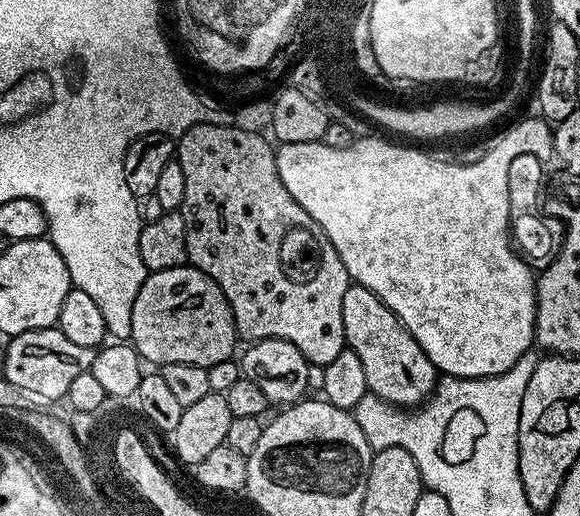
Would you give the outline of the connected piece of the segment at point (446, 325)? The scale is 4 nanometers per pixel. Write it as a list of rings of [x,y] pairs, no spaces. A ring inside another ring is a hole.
[[[532,110],[527,116],[520,112],[508,124],[508,129],[497,140],[492,140],[488,148],[484,148],[473,160],[465,164],[443,164],[432,156],[423,156],[412,148],[403,148],[400,144],[391,144],[388,140],[379,140],[376,134],[364,139],[353,139],[350,146],[335,148],[326,146],[322,142],[311,144],[310,142],[298,142],[297,144],[280,144],[276,152],[276,169],[280,180],[284,183],[289,196],[309,216],[307,219],[330,241],[338,258],[342,262],[349,277],[355,283],[361,284],[366,290],[370,290],[386,306],[386,310],[392,319],[400,325],[405,338],[415,351],[417,358],[430,373],[445,380],[457,382],[479,382],[482,380],[497,380],[502,376],[509,376],[517,371],[516,367],[528,356],[532,343],[538,340],[538,333],[532,328],[532,276],[528,276],[528,268],[520,260],[516,260],[516,252],[508,244],[508,227],[505,221],[505,181],[504,172],[512,156],[519,152],[537,153],[545,150],[546,145],[556,136],[556,124],[543,116],[540,112]]]

